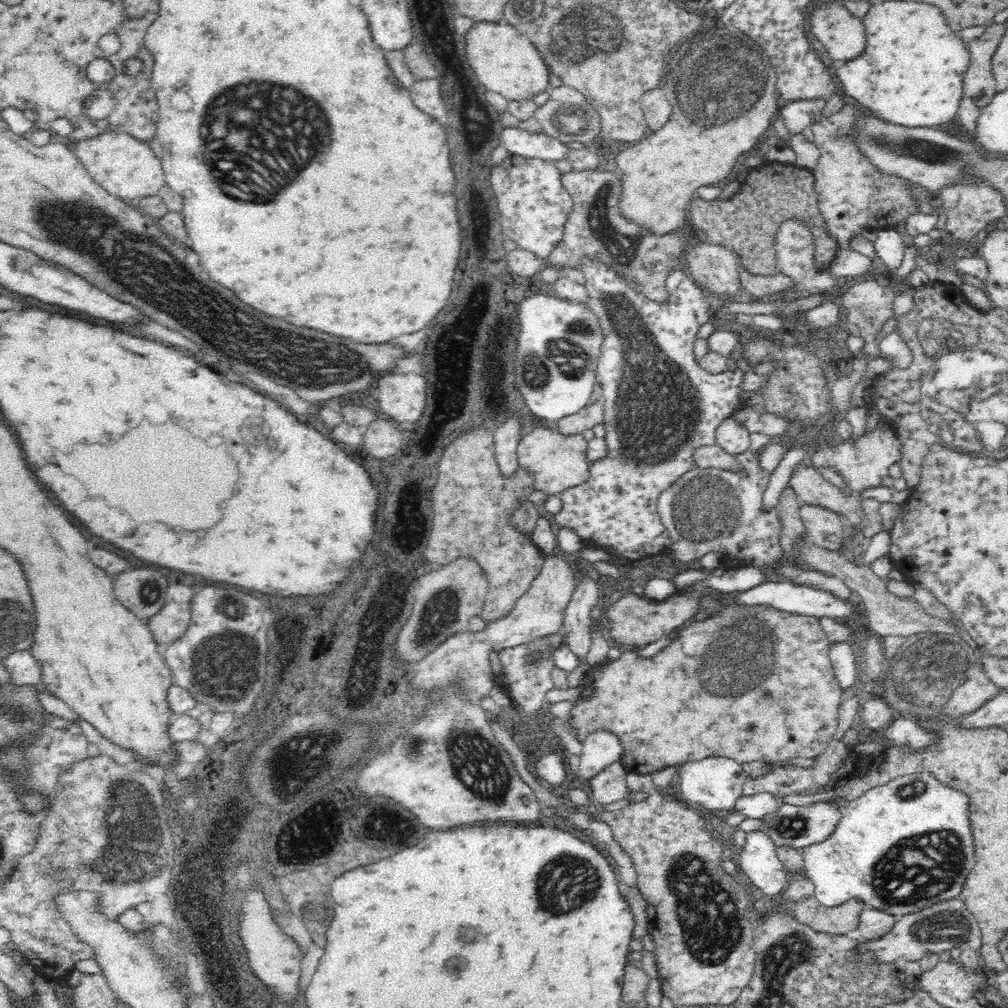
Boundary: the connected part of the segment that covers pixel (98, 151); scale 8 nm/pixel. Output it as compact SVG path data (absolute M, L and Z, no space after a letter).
M104 131L88 140L75 142L74 148L76 156L80 156L90 176L114 196L120 196L124 200L136 200L152 196L166 185L160 158L154 154L150 143L132 133Z

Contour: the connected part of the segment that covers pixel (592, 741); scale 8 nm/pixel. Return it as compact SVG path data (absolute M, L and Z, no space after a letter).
M592 732L582 744L578 775L586 780L592 780L608 766L619 764L621 760L620 741L611 732Z

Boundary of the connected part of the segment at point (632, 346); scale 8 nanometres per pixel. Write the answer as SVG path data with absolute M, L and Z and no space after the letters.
M582 255L577 262L579 262L579 270L584 273L585 287L588 293L589 307L598 315L600 319L600 325L606 333L604 338L604 344L601 348L600 356L597 358L597 382L599 382L603 388L603 425L605 428L605 442L607 444L607 456L597 460L591 467L591 478L586 480L584 484L567 488L559 494L559 498L562 502L562 508L560 512L550 516L550 519L555 524L557 530L565 527L570 528L582 539L584 542L592 542L594 546L612 548L616 551L618 556L621 556L627 561L639 561L658 554L666 553L669 546L672 544L668 530L662 526L660 516L657 511L657 500L660 493L672 486L672 483L686 471L696 467L692 462L693 448L700 445L712 444L715 442L715 430L716 427L724 420L732 416L732 412L736 408L740 408L742 403L742 380L744 380L744 373L742 370L726 371L723 373L712 373L706 371L703 368L701 361L697 360L693 354L694 344L696 341L696 335L698 330L706 324L706 322L712 322L714 319L714 312L710 309L710 302L706 296L704 296L704 289L700 288L694 283L694 281L686 274L686 271L682 268L673 268L668 276L665 278L665 287L670 293L668 302L653 301L650 297L644 295L642 291L638 289L639 282L634 277L628 276L626 273L619 273L614 267L610 267L604 263L604 261L596 260L590 255Z

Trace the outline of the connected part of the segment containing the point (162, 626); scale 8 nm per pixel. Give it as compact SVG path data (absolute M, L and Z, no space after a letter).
M167 599L156 615L145 620L160 648L184 636L191 623L190 604L191 602L178 604Z

